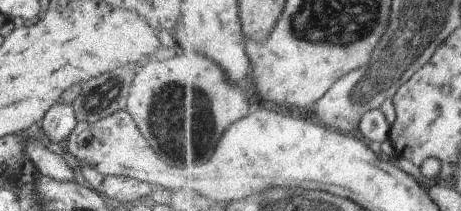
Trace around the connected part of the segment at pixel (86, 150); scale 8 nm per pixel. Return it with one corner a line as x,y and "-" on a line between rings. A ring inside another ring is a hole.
125,109
110,113
96,122
76,123
67,138
67,152
78,162
91,166
102,177
114,175
158,184
162,178
162,162
139,133

